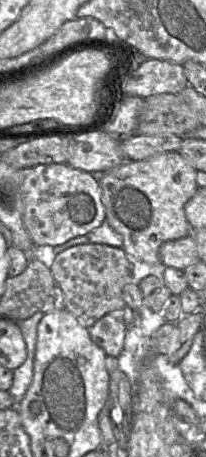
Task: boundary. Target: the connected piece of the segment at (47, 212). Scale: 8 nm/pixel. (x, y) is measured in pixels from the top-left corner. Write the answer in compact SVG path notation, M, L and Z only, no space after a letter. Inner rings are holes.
M47 164L20 169L23 222L36 246L58 246L89 234L106 220L100 183L89 172L69 164Z

